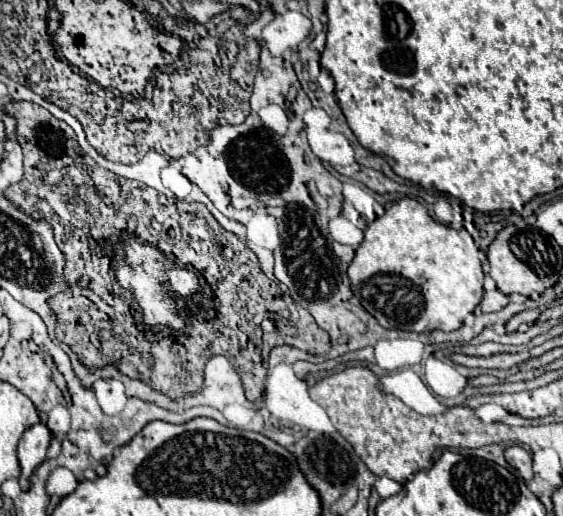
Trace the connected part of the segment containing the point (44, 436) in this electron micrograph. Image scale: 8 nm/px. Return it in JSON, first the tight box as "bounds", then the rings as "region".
{"bounds":[18,423,52,489],"region":[[[46,423],[32,425],[18,443],[18,459],[22,467],[20,485],[22,489],[28,489],[32,471],[46,459],[46,451],[52,441],[52,431],[46,427]]]}

